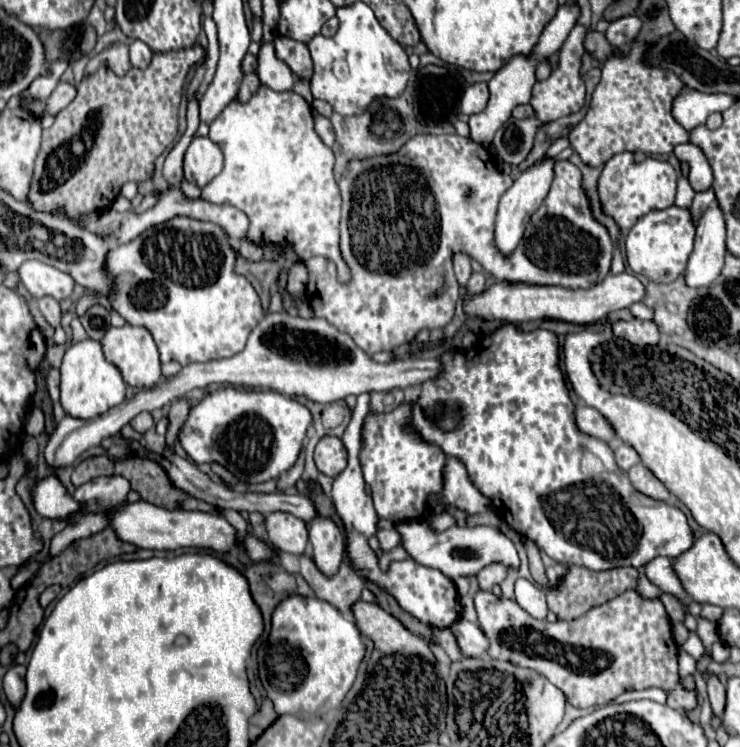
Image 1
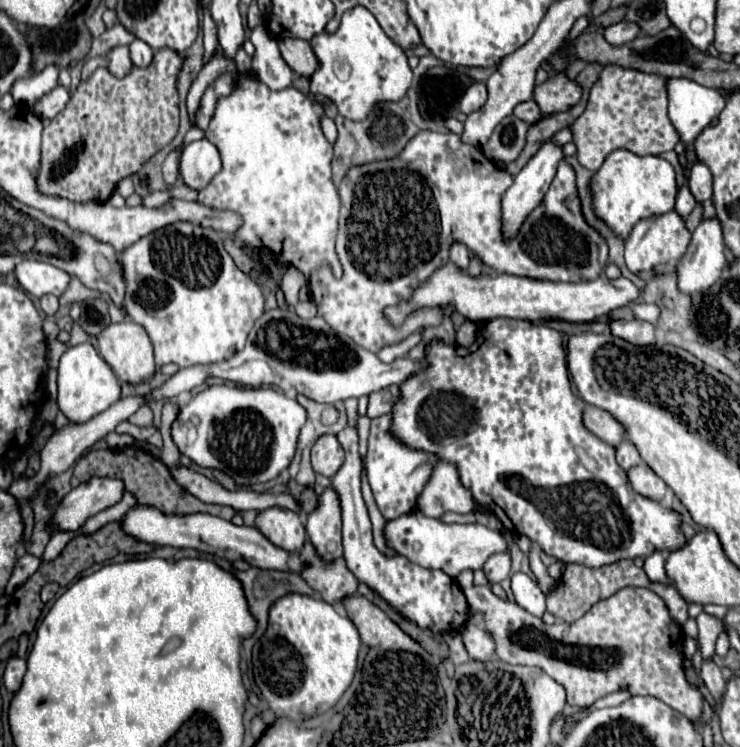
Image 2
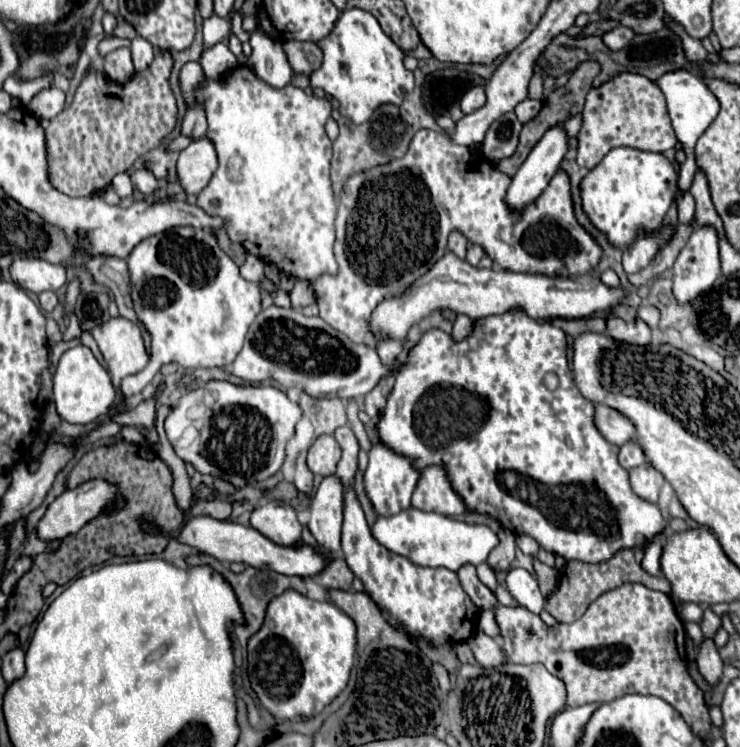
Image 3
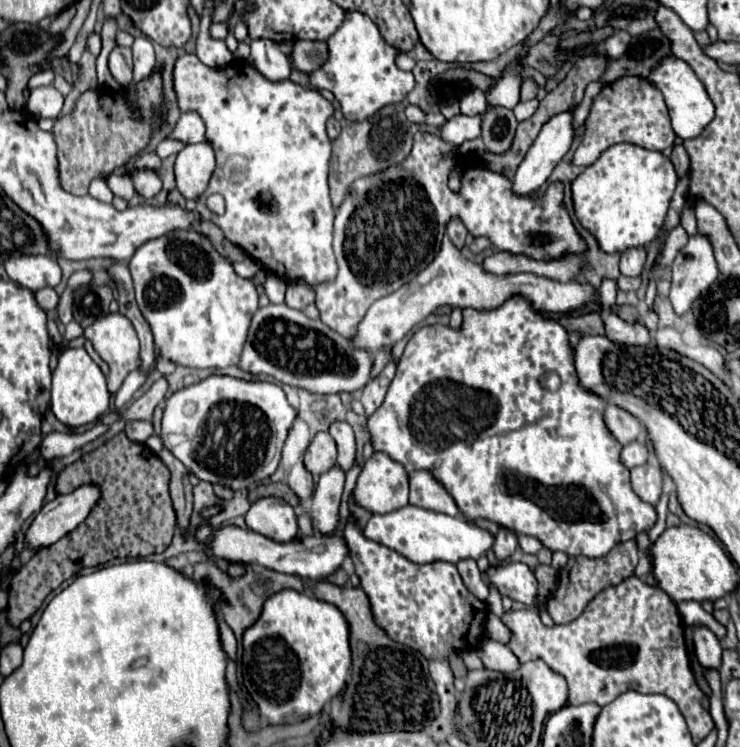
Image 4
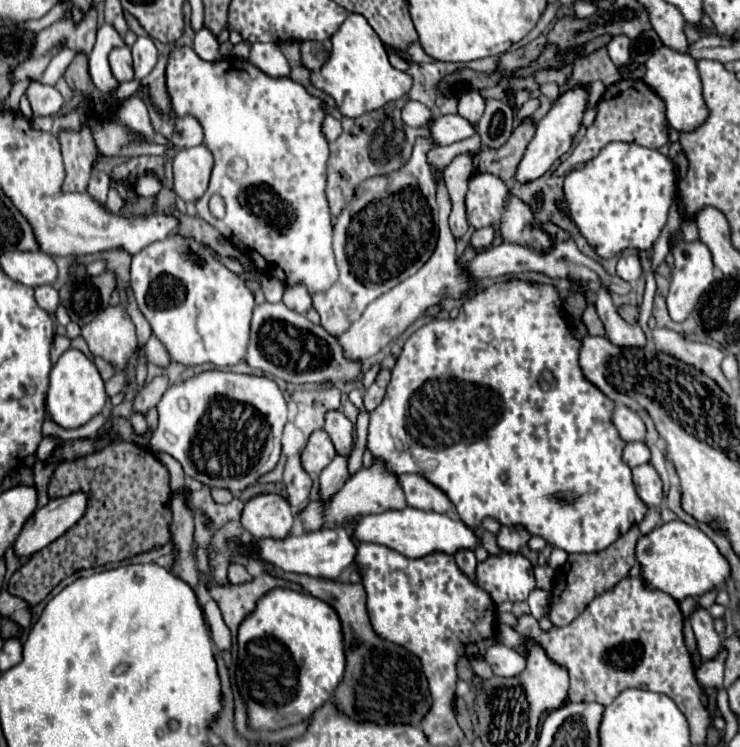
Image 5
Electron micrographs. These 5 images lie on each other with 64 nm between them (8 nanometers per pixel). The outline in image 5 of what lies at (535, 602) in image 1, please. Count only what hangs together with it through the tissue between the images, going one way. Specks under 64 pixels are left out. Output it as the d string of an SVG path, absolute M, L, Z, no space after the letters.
M500 554L498 558L488 556L484 564L478 564L476 580L498 604L506 600L524 602L536 588L532 566L520 554Z

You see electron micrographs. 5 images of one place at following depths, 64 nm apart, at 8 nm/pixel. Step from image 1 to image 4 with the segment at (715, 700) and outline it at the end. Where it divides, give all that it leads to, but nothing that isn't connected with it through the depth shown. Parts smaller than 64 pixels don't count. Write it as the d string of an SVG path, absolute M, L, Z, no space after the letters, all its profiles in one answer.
M694 626L694 648L696 658L704 670L720 670L722 648L718 638L708 628Z

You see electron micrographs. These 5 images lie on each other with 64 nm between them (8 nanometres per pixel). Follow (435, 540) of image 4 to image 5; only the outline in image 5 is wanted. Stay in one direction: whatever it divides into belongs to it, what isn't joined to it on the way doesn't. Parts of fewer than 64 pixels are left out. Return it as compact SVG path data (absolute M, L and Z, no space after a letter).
M406 506L404 510L362 516L358 526L354 528L354 536L360 542L374 542L374 544L388 546L388 548L404 554L406 558L422 558L422 556L430 556L434 552L456 556L456 552L460 552L460 550L476 552L478 544L482 544L482 538L478 536L478 532L468 528L462 520L454 520L448 514L418 510L412 506Z

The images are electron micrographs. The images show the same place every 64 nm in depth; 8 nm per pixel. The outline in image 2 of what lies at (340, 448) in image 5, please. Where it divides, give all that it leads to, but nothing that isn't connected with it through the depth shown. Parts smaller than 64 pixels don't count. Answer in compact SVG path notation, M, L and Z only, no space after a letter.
M346 426L338 436L338 442L342 444L346 452L344 466L336 472L332 478L332 488L338 494L340 510L342 510L342 534L344 534L344 560L348 564L348 570L364 584L368 584L372 590L376 590L392 608L396 608L400 614L416 622L420 628L430 628L432 632L448 632L458 630L464 626L468 618L468 604L464 598L464 592L442 570L428 570L422 566L412 564L410 560L404 560L402 556L386 558L382 556L374 544L372 544L372 522L368 514L368 506L362 498L362 458L358 452L358 430L354 426Z

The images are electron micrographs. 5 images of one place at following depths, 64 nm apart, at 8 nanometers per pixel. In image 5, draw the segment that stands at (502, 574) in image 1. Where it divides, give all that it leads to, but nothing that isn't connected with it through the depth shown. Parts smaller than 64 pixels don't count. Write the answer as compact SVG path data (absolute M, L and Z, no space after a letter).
M502 526L498 532L498 548L502 552L516 552L520 546L524 546L528 542L530 534L524 532L524 528L516 528L516 526Z

